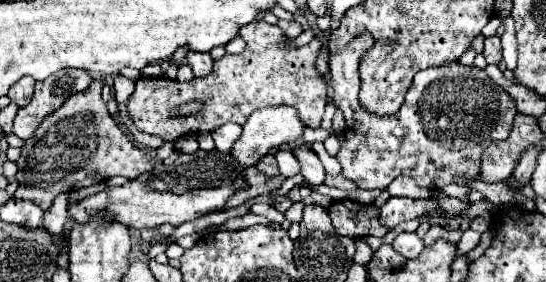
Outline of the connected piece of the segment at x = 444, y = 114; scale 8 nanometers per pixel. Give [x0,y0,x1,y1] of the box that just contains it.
[329,34,517,190]

